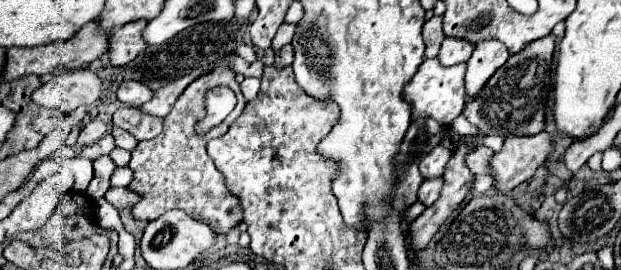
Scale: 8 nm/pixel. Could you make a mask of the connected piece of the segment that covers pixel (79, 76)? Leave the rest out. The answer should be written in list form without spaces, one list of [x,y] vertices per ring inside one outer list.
[[[77,69],[75,73],[57,73],[51,81],[43,83],[31,99],[39,105],[69,113],[81,105],[93,105],[99,93],[99,77],[87,69]]]

